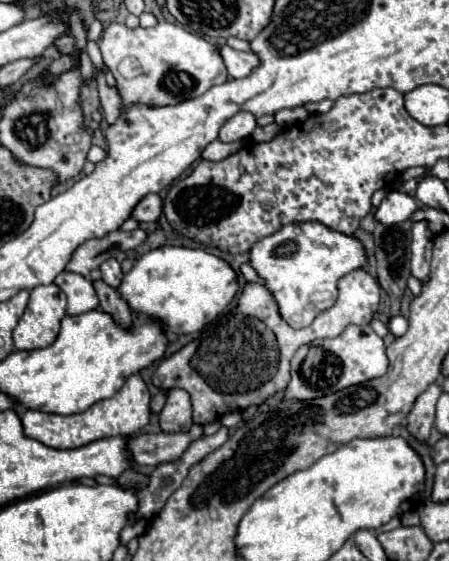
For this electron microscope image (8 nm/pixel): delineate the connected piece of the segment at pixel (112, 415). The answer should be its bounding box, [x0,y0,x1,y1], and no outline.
[22,374,150,448]

